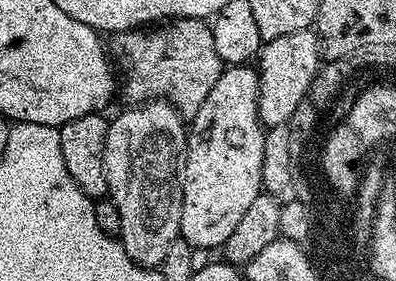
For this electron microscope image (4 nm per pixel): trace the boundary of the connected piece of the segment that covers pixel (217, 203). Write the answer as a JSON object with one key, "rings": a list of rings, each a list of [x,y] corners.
{"rings":[[[248,64],[228,66],[214,82],[206,102],[198,106],[198,114],[191,117],[188,128],[188,152],[184,155],[184,197],[180,236],[193,249],[216,248],[225,245],[234,234],[246,210],[262,192],[263,146],[265,125],[260,119],[260,77],[255,67]]]}

